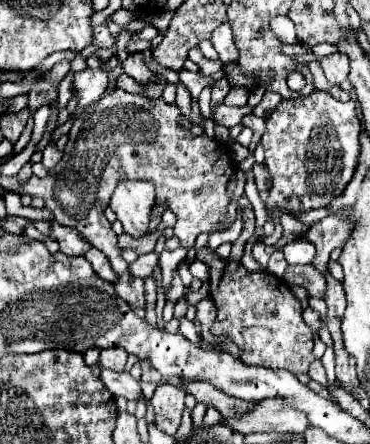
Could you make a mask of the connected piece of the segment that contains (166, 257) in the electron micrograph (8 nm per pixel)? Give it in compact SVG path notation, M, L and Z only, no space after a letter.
M179 247L179 249L175 249L175 251L163 251L163 253L161 253L161 257L159 257L159 267L161 267L161 273L163 273L161 283L163 283L165 293L167 293L167 289L171 287L171 281L173 281L173 275L175 275L175 271L177 271L177 265L185 259L185 255L187 255L187 249L185 249L185 247Z

